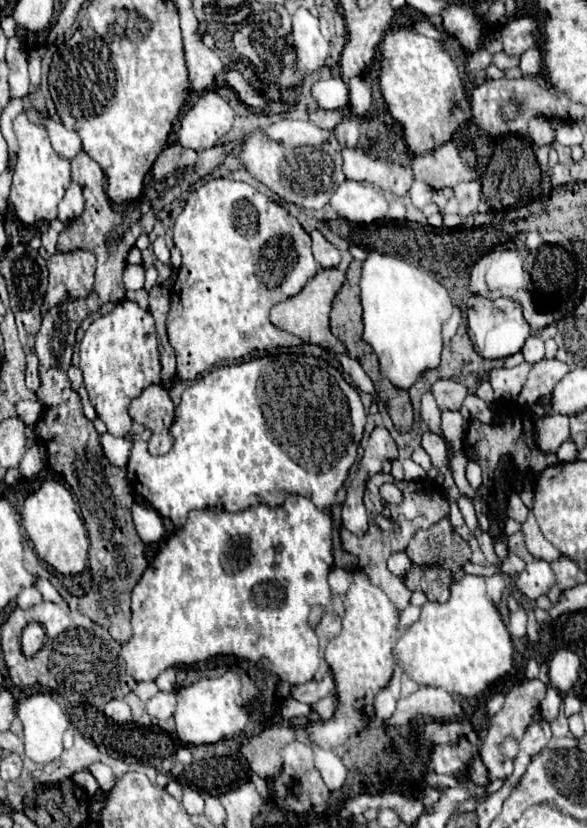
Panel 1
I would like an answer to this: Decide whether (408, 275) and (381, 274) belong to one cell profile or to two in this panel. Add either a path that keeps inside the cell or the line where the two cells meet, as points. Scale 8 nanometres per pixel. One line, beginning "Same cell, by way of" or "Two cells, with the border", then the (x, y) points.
Same cell, by way of (395, 274)

